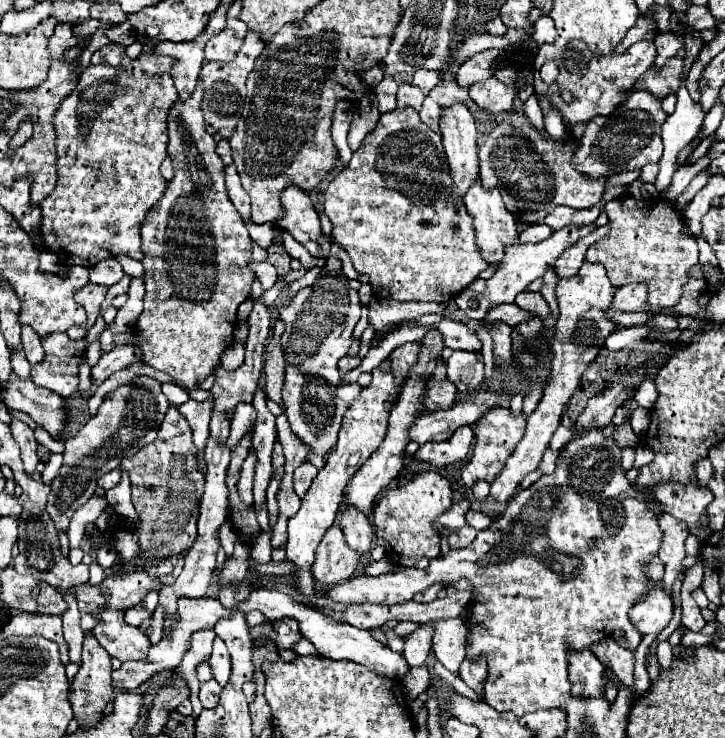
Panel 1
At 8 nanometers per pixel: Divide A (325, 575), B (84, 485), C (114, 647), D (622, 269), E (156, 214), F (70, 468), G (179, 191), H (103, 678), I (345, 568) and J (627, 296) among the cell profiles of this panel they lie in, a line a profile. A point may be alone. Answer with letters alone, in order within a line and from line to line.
A I
B F
C
D
E G
H
J

